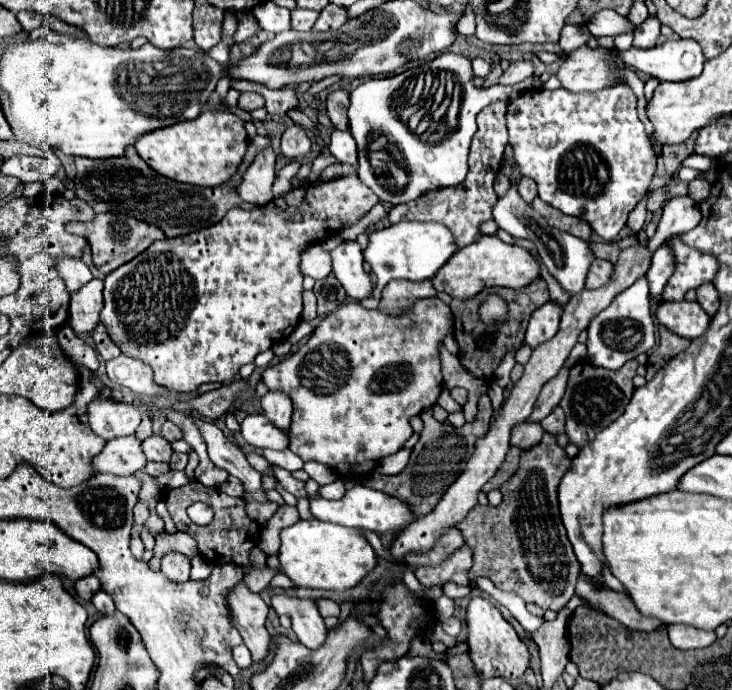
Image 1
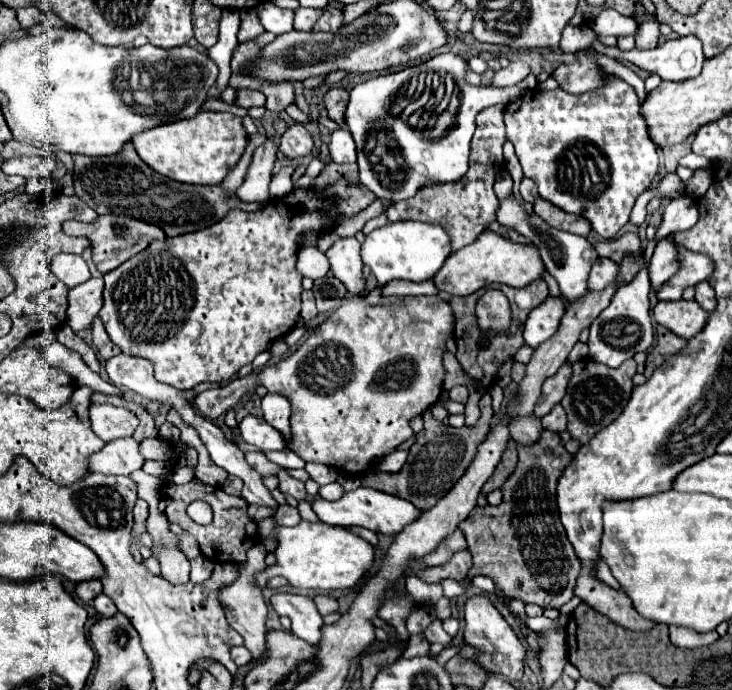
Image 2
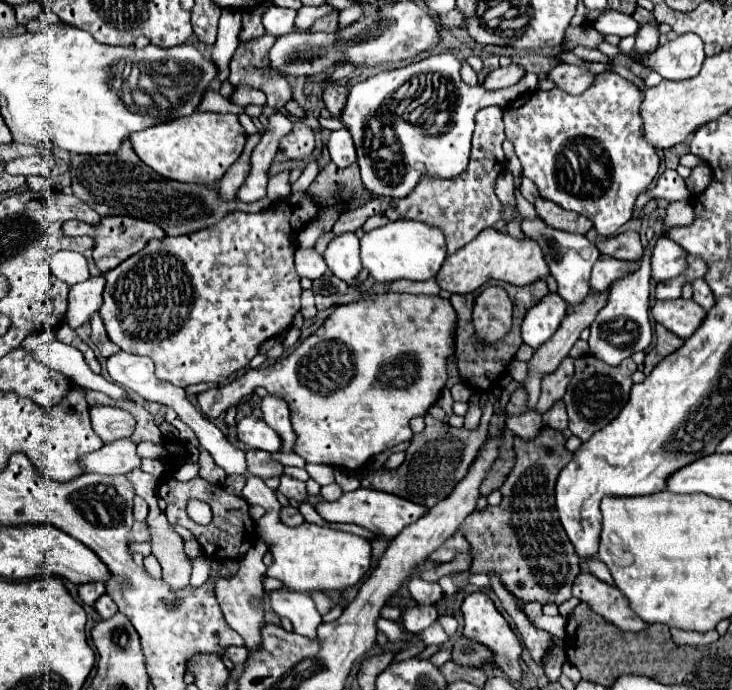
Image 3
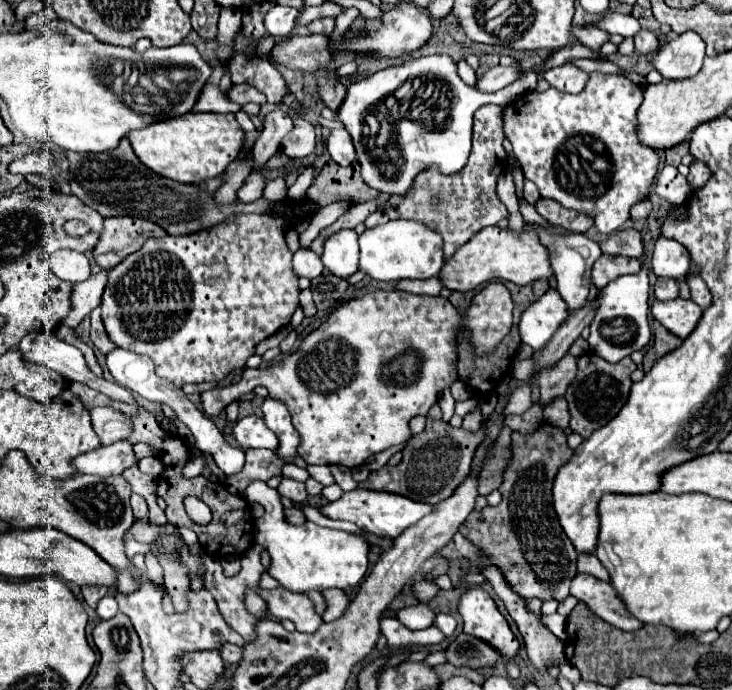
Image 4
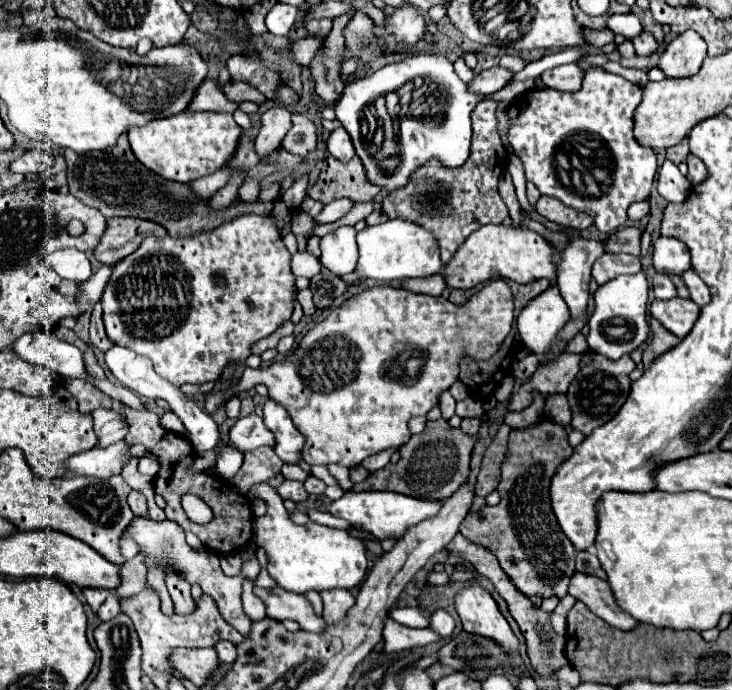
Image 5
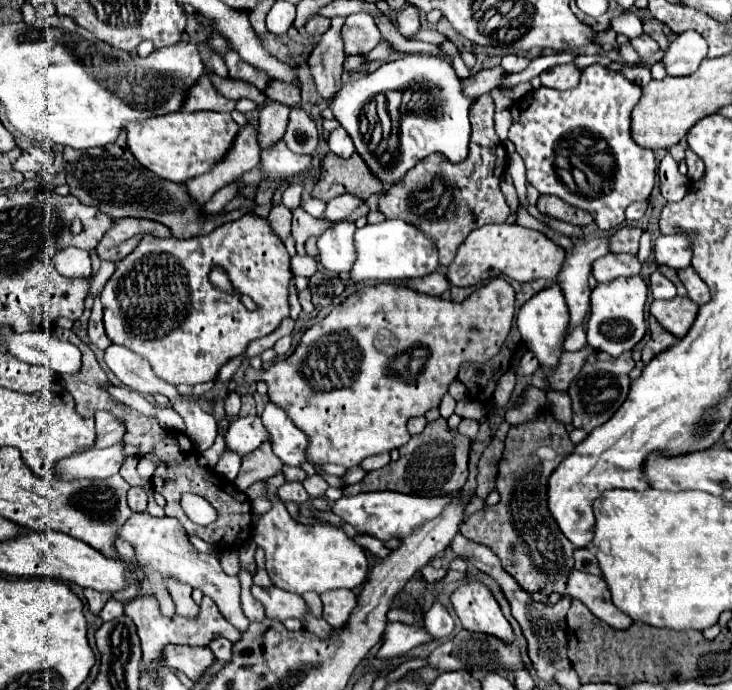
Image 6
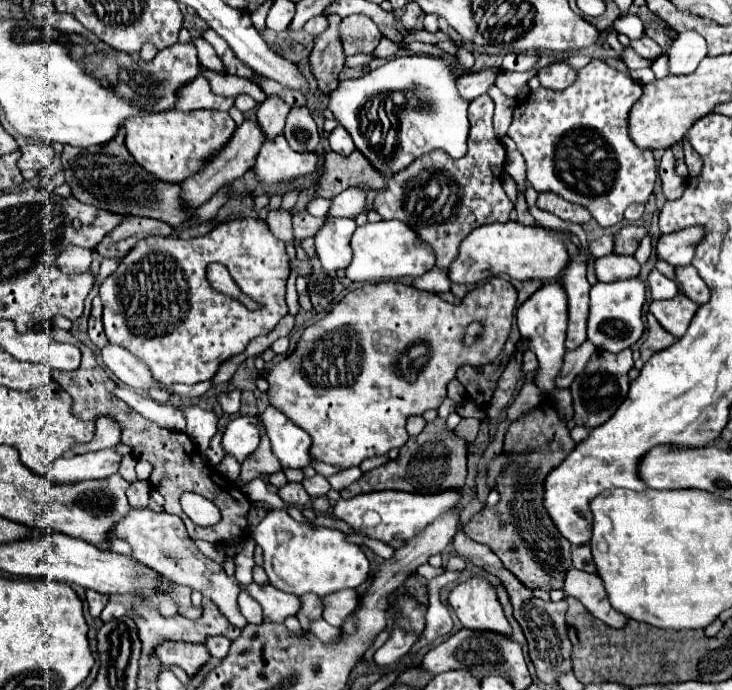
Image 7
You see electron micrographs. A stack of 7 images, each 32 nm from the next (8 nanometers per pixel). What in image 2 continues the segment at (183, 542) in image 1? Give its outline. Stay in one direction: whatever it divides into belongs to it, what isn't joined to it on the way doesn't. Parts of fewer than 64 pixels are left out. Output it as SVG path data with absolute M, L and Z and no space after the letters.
M188 534L188 536L182 536L180 538L180 546L182 546L182 550L184 550L184 554L192 560L192 558L196 558L196 556L200 556L200 548L198 548L198 542Z

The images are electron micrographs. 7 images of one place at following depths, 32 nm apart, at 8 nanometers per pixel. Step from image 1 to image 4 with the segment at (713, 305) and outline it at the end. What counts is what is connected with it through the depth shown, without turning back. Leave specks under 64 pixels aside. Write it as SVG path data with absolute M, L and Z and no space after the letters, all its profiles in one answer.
M686 274L686 282L690 286L690 294L692 294L692 300L700 306L700 308L706 308L710 306L712 302L712 296L710 296L710 290L706 286L706 282L702 278L698 278L696 274Z

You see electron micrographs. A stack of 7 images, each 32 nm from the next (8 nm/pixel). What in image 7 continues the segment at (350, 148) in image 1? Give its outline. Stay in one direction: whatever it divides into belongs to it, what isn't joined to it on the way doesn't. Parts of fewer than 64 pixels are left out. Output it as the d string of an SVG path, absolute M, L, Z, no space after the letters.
M336 126L336 128L330 132L328 140L330 140L330 148L332 148L334 152L338 152L338 154L350 154L350 152L356 148L352 136L348 136L348 130L346 130L344 126Z

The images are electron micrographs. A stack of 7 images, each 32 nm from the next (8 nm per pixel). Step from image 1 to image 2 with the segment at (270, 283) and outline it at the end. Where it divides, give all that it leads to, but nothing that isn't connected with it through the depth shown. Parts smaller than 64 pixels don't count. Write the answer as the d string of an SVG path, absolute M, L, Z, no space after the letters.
M336 182L326 190L326 196L318 196L316 192L308 190L294 190L290 192L286 198L282 200L272 200L268 206L264 206L260 212L242 212L242 210L232 210L228 212L228 216L224 216L224 220L220 220L220 224L212 224L212 228L202 228L200 232L192 232L192 234L184 234L184 236L176 236L176 238L166 238L166 240L154 240L148 248L144 248L144 252L138 252L132 260L126 260L124 264L120 264L118 268L114 268L112 272L104 274L104 306L100 310L100 318L106 326L106 332L110 336L110 340L120 346L120 350L124 354L130 356L142 356L148 358L154 364L154 376L156 380L170 384L174 388L180 390L190 390L200 382L220 382L224 384L226 380L230 380L242 366L250 364L254 360L256 354L266 350L266 344L286 336L300 314L300 294L302 294L302 276L296 270L296 252L300 248L300 240L302 240L302 232L308 230L318 230L324 224L328 224L328 216L332 214L336 220L342 216L352 216L360 210L364 210L376 196L372 196L372 192L360 184L350 184L350 182Z

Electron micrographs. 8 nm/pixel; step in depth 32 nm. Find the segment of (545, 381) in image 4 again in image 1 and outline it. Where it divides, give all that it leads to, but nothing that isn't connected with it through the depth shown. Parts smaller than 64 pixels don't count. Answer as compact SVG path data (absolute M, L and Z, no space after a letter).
M562 368L552 380L548 380L538 396L538 402L534 406L534 412L530 414L528 420L542 420L544 416L548 416L552 412L554 406L560 404L562 396L564 396L564 390L566 390L566 382L568 382L568 370L570 368Z

